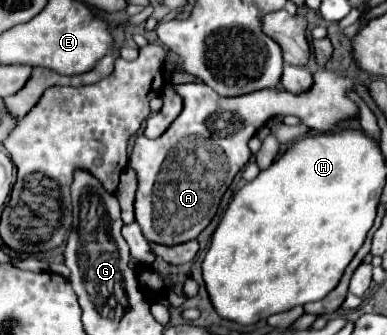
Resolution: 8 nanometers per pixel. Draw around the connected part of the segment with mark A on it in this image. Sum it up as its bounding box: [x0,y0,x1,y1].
[129,70,359,246]

